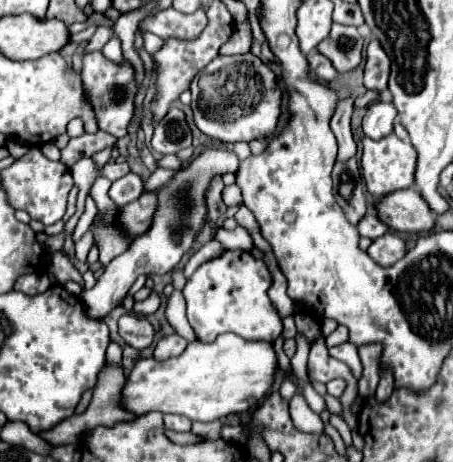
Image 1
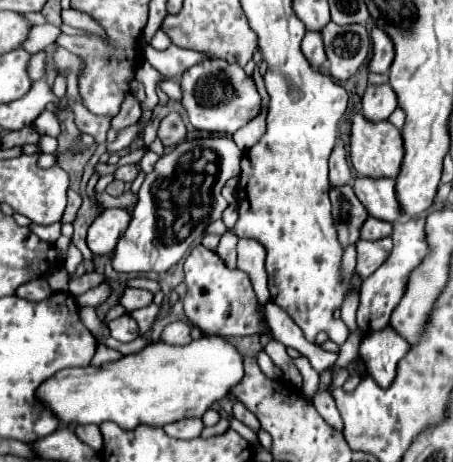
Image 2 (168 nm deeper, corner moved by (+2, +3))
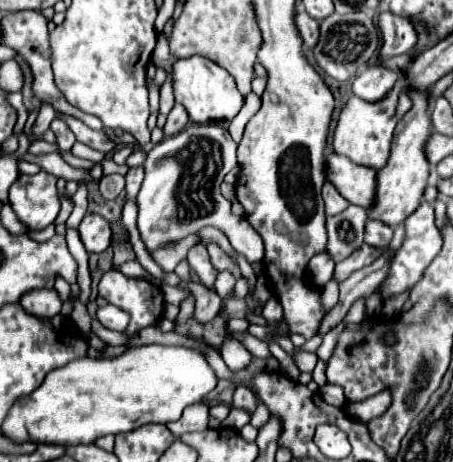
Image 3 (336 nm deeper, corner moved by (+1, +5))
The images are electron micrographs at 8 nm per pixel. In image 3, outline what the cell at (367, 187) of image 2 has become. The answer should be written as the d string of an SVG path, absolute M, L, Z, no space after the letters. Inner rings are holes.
M336 153L326 155L326 179L332 181L342 197L364 209L372 207L376 191L376 171L360 167Z

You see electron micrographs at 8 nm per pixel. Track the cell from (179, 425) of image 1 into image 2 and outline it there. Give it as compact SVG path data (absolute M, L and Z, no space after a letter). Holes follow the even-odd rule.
M183 419L171 425L165 425L163 429L169 437L175 437L175 439L195 439L203 431L203 423L201 419Z

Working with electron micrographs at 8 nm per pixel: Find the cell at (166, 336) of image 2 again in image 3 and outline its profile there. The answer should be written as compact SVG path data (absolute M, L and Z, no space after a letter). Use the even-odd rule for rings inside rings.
M190 283L190 291L192 295L196 295L194 319L198 323L212 321L220 313L220 305L222 305L222 299L218 297L218 293L214 289L204 287L202 283Z

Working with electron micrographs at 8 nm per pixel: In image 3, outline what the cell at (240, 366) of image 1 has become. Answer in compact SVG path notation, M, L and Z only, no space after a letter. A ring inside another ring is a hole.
M140 345L130 347L126 353L110 359L74 359L72 363L50 371L44 383L32 391L32 395L20 397L10 407L2 433L14 443L48 443L48 445L92 445L96 439L112 433L134 431L146 423L168 423L180 419L188 405L200 403L216 387L216 375L208 365L206 357L186 347L164 347L164 345Z

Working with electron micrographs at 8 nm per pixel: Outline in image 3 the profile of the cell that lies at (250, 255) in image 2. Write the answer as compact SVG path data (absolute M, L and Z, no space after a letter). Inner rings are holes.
M190 123L180 135L164 137L158 145L146 151L144 183L138 193L138 229L146 249L158 249L164 243L180 241L190 233L212 225L226 233L232 247L242 253L248 263L264 257L264 243L260 235L244 217L236 217L230 211L230 201L220 193L224 175L238 165L236 143L226 127L218 123L196 125Z

